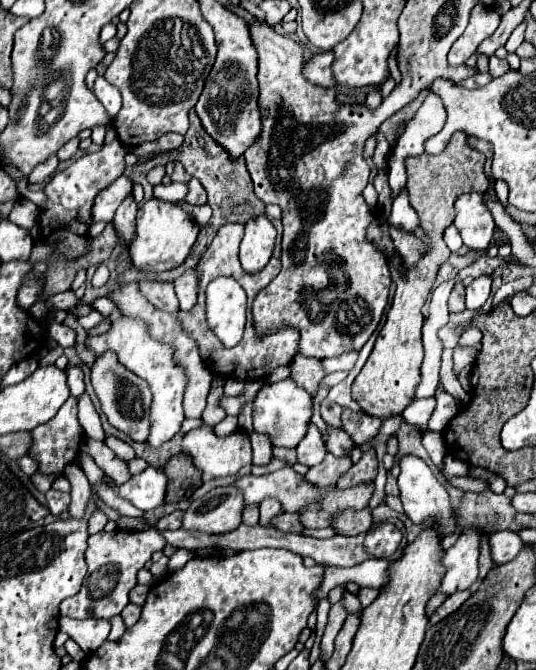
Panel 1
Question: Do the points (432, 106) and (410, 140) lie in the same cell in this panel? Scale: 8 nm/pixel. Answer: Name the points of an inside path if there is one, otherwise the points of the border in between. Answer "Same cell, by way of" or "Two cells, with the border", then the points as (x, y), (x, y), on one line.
Same cell, by way of (429, 126)

